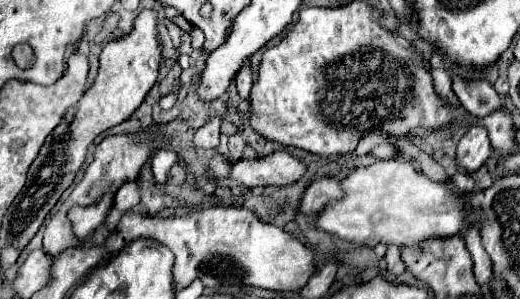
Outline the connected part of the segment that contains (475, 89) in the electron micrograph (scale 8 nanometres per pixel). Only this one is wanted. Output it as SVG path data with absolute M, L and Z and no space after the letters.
M453 77L453 91L459 97L463 109L473 117L487 117L487 113L493 113L495 109L499 109L499 105L503 105L493 85L485 79L463 81L459 77Z

